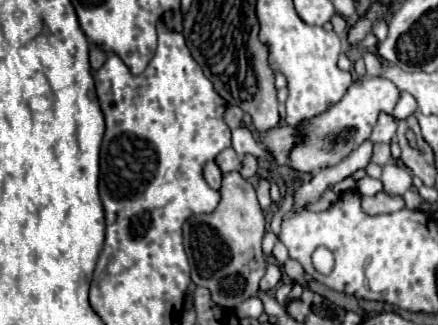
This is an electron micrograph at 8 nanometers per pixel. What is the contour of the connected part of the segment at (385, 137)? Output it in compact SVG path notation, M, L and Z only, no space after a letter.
M380 115L378 125L374 127L370 141L372 143L390 143L394 133L396 133L396 121L392 119L392 115Z

